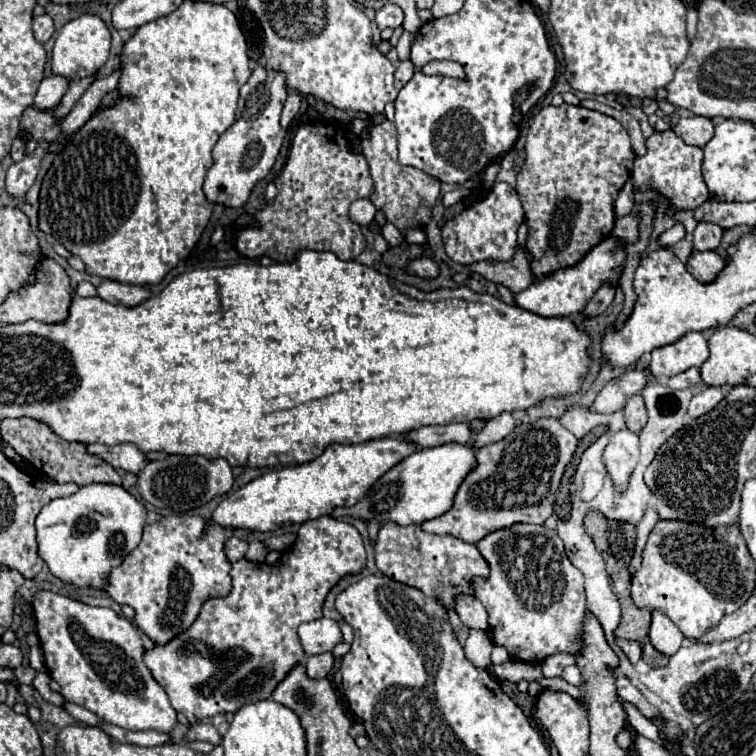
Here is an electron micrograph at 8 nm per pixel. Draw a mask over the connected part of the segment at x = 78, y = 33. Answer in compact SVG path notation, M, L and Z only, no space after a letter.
M85 13L69 23L63 25L63 29L57 33L53 53L51 53L51 65L55 75L63 75L69 81L77 81L81 77L93 75L97 69L103 67L103 63L109 57L109 45L111 45L111 31L105 25L103 19L97 15Z

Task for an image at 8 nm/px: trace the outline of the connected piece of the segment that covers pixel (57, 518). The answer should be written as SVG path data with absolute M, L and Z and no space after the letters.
M91 483L81 487L71 497L53 499L37 515L39 555L49 565L51 573L79 587L103 589L113 567L139 545L147 511L121 485Z

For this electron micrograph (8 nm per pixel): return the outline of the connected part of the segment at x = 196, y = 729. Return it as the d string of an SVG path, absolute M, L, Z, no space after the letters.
M199 723L199 725L191 725L189 727L189 731L185 735L185 741L187 743L191 743L191 741L209 741L213 745L219 745L221 743L221 735L211 723Z

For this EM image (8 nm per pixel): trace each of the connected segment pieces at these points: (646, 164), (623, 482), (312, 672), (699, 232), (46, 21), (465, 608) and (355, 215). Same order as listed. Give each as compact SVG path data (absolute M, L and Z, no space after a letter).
M667 129L653 133L647 139L647 153L635 159L631 177L635 181L635 189L653 189L669 199L675 209L697 209L709 199L709 191L701 175L701 161L703 151L699 147L685 145L671 129Z
M629 429L613 433L603 453L603 461L609 469L609 475L615 479L617 491L625 491L629 475L637 465L637 459L639 459L639 435Z
M321 653L307 659L307 675L309 677L327 677L333 667L333 653Z
M699 223L693 233L693 249L697 251L713 251L721 243L723 229L715 223Z
M43 13L39 17L33 17L33 35L39 43L47 43L53 33L55 33L53 19L47 13Z
M461 595L457 599L457 615L463 621L463 625L467 625L469 629L477 629L477 631L489 629L487 627L487 611L475 597Z
M357 199L351 203L351 209L349 209L349 217L359 223L359 225L369 225L375 217L375 205L369 201L369 199Z

